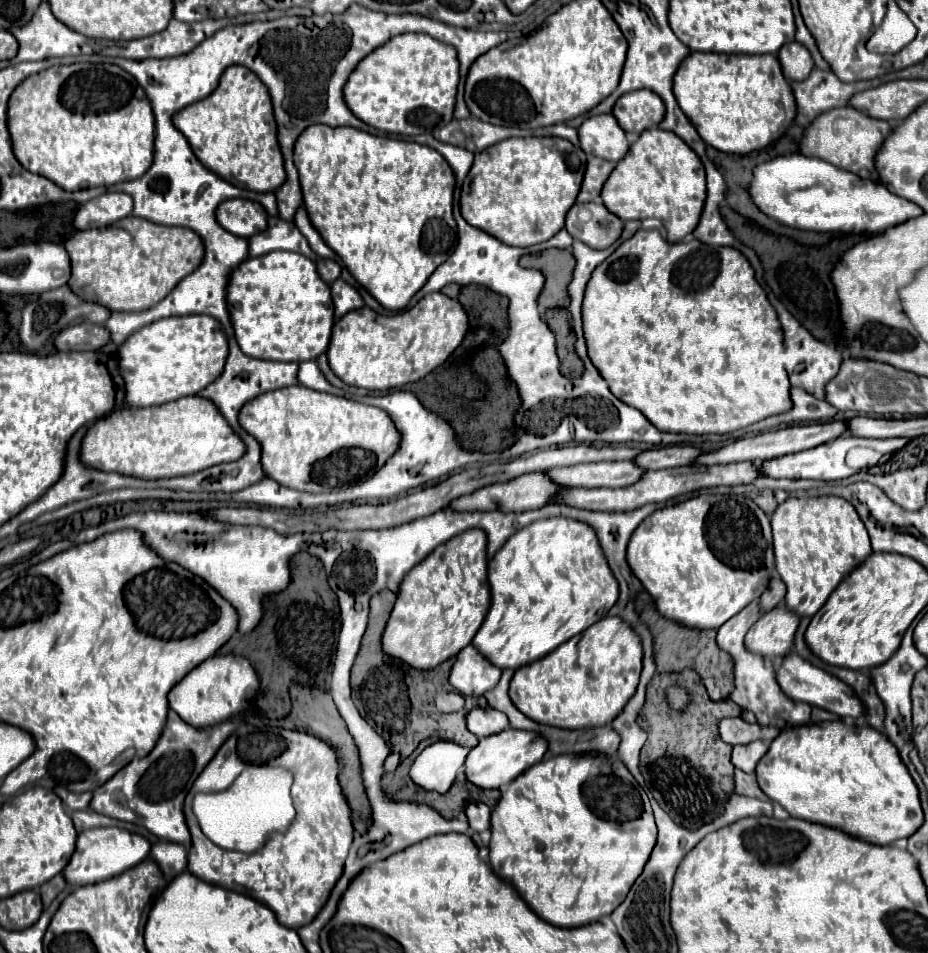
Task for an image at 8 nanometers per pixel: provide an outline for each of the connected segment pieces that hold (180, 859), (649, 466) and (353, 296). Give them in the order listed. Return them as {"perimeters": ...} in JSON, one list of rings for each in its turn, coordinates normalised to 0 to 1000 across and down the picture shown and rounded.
{"perimeters":[[[[169,884],[161,896],[173,911],[178,923],[186,923],[191,917],[202,913],[202,892],[189,884]]],[[[717,468],[717,470],[697,470],[684,478],[682,487],[693,493],[714,493],[725,489],[740,489],[749,478],[758,474],[745,468]]],[[[367,292],[357,298],[357,313],[359,313],[359,319],[361,319],[361,336],[365,336],[370,329],[391,321],[387,306],[380,300],[372,298]]]]}

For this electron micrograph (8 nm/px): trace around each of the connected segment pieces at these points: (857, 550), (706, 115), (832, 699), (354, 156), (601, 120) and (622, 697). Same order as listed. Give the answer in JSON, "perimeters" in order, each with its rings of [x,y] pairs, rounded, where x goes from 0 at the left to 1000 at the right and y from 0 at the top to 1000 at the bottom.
{"perimeters":[[[[906,520],[848,523],[831,539],[831,554],[835,594],[848,615],[846,636],[859,646],[876,646],[904,611],[941,579],[923,535]]],[[[745,55],[736,65],[732,67],[727,80],[725,80],[725,99],[732,109],[732,113],[738,118],[738,122],[749,128],[749,136],[758,145],[760,151],[786,159],[786,162],[807,162],[809,157],[820,157],[835,149],[848,132],[857,124],[857,103],[852,101],[852,90],[844,82],[844,76],[839,71],[839,63],[833,59],[809,59],[809,57],[796,57],[796,59],[775,59],[768,55]]],[[[850,684],[848,688],[844,688],[842,699],[835,701],[835,711],[842,724],[848,726],[848,730],[852,730],[852,735],[861,735],[874,741],[889,743],[906,753],[930,751],[930,743],[926,743],[926,735],[921,735],[921,730],[917,730],[917,726],[913,726],[913,722],[908,722],[908,718],[904,718],[900,709],[895,709],[893,705],[887,705],[885,701],[878,701],[876,697],[870,697],[870,693],[865,693],[857,684]]],[[[331,132],[316,155],[327,216],[348,254],[370,273],[380,292],[417,325],[432,325],[490,262],[490,185],[473,159],[447,149],[402,143],[378,132]]],[[[645,120],[633,124],[624,136],[624,153],[630,162],[645,164],[656,170],[667,170],[678,155],[673,139],[667,134],[658,120]]],[[[650,648],[633,663],[617,667],[585,693],[559,701],[548,720],[548,732],[568,753],[600,764],[639,764],[656,760],[684,728],[691,705],[689,667],[667,648]]]]}

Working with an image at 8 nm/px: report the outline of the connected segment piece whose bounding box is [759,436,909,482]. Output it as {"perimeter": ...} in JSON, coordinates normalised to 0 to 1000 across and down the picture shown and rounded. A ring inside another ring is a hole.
{"perimeter":[[[904,458],[904,460],[900,460],[900,462],[893,462],[891,466],[883,466],[883,468],[878,468],[878,470],[865,472],[865,474],[857,474],[857,476],[842,478],[842,481],[835,481],[835,483],[822,483],[822,485],[818,487],[818,497],[820,497],[820,499],[829,499],[829,502],[876,502],[876,504],[889,504],[889,506],[895,506],[895,504],[906,504],[906,502],[913,502],[913,499],[917,499],[919,495],[923,495],[923,493],[919,493],[919,491],[915,491],[915,489],[911,487],[911,476],[913,476],[917,470],[921,470],[921,468],[934,468],[934,470],[941,470],[943,474],[947,474],[947,476],[949,476],[949,485],[956,485],[956,483],[960,481],[960,476],[962,476],[962,474],[967,474],[967,472],[971,472],[971,470],[973,470],[977,464],[980,464],[977,460],[943,462],[943,460]]]}

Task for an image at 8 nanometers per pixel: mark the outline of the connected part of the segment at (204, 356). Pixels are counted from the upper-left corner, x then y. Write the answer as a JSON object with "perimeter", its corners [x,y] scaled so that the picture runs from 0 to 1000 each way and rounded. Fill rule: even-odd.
{"perimeter":[[[186,332],[167,336],[143,348],[128,367],[128,392],[135,399],[135,420],[139,426],[171,426],[197,416],[206,416],[225,405],[240,390],[245,376],[245,355],[227,332]]]}

